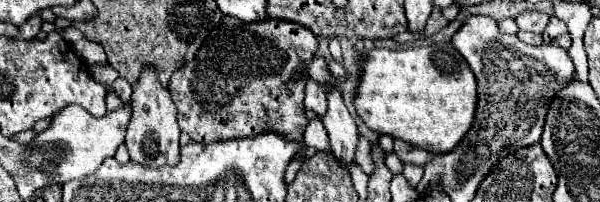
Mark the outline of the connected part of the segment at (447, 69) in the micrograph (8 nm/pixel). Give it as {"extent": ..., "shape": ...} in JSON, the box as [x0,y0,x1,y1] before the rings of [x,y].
{"extent":[355,43,477,155],"shape":[[[433,43],[427,47],[399,51],[373,49],[363,61],[363,75],[355,97],[355,107],[369,129],[399,137],[411,145],[427,149],[433,155],[443,155],[453,151],[473,127],[477,111],[477,79],[471,73],[469,63],[459,55],[459,51],[455,51],[451,43]]]}

